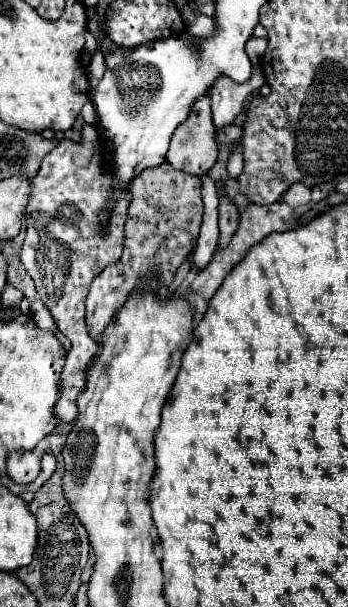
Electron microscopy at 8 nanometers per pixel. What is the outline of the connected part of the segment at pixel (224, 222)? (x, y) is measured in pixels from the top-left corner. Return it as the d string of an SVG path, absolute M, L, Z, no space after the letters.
M220 197L220 241L218 247L224 249L228 245L228 241L234 237L234 231L238 229L238 207L228 199L228 197Z

